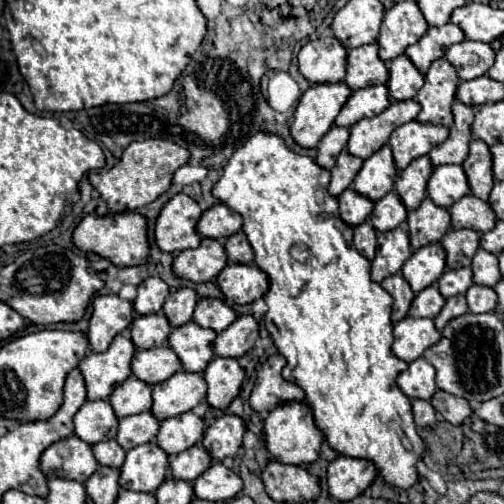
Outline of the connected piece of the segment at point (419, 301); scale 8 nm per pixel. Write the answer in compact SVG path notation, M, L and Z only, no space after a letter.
M431 285L415 295L411 309L409 309L409 317L433 319L441 311L443 303L445 303L445 297L439 293L439 289L435 285Z

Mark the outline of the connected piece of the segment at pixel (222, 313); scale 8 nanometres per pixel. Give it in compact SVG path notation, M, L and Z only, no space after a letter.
M199 299L193 313L193 321L199 327L213 329L215 333L227 329L235 319L237 319L235 311L221 299Z

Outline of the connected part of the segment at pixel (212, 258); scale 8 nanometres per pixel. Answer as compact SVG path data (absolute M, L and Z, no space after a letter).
M201 239L197 249L187 249L175 255L173 273L193 283L205 283L215 279L225 265L227 255L223 243L217 239Z

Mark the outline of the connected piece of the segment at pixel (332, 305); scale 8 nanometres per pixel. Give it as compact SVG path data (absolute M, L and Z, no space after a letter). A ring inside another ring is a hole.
M257 133L253 135L243 147L239 147L231 161L225 165L223 169L223 175L221 179L215 183L213 187L213 197L217 197L221 203L225 203L229 209L237 211L241 217L243 217L243 233L247 235L247 241L249 245L253 247L253 253L255 253L255 265L267 273L267 279L269 279L269 289L267 293L263 295L263 301L267 303L267 313L265 313L265 327L279 351L281 357L285 357L287 365L283 367L283 379L289 381L289 383L295 383L299 385L303 391L305 391L305 401L307 405L311 407L311 413L313 413L313 419L319 427L319 431L323 433L325 441L329 443L329 447L333 451L337 451L339 455L343 457L355 457L355 459L367 459L367 461L375 461L375 467L377 467L377 473L383 477L383 481L391 487L399 487L399 489L405 489L409 491L417 479L419 479L419 473L417 473L417 463L425 457L425 443L423 439L417 435L415 431L415 423L413 423L413 411L411 411L411 401L405 397L405 393L397 387L395 379L397 375L407 369L407 363L399 357L393 355L391 351L391 343L393 343L393 323L391 323L391 305L393 305L393 299L391 295L379 285L379 283L373 283L371 277L369 277L369 261L353 247L353 229L341 221L339 217L339 207L337 207L337 199L329 195L327 191L327 185L329 185L329 171L325 171L323 167L319 167L313 159L309 157L301 157L301 155L295 155L293 151L287 149L285 141L277 135L269 135L269 133ZM391 423L397 423L399 429L403 431L403 435L407 437L407 441L411 443L411 447L407 449L401 441L401 435L397 431L391 431L389 425Z

